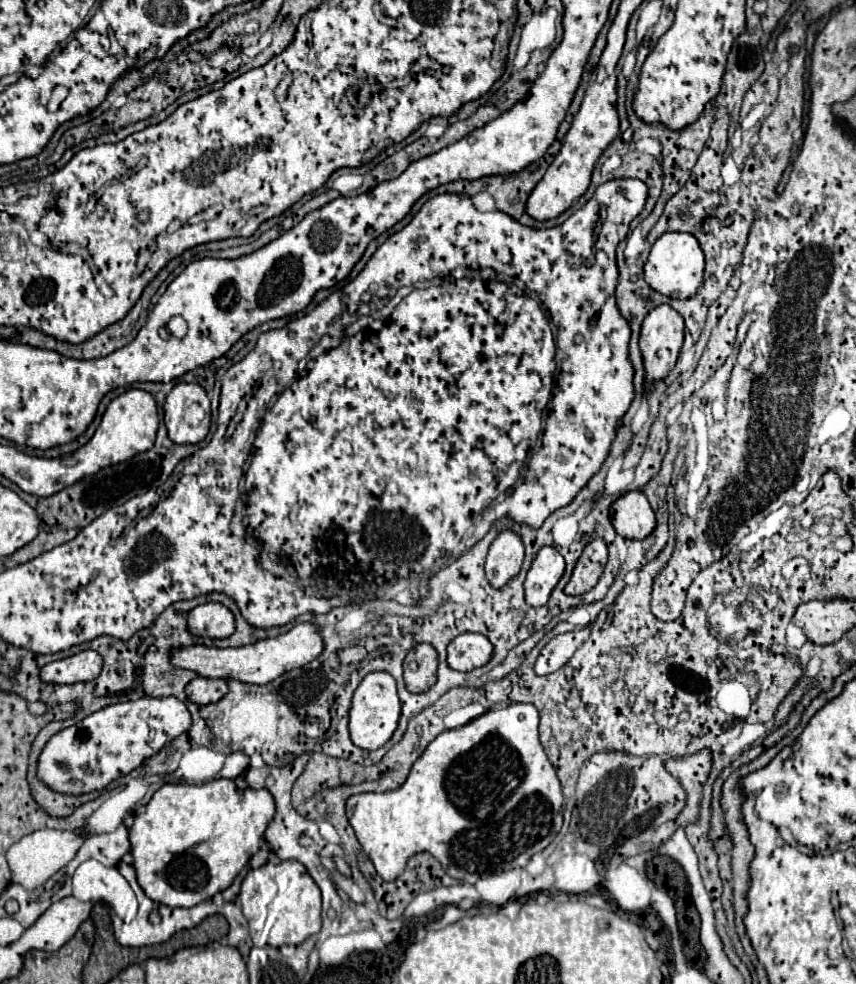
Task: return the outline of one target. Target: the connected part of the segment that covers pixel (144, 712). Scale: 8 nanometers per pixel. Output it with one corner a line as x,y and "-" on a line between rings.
144,696
112,704
92,712
74,726
56,732
38,760
38,778
60,794
86,794
106,788
110,782
130,774
164,744
190,728
190,712
176,696

